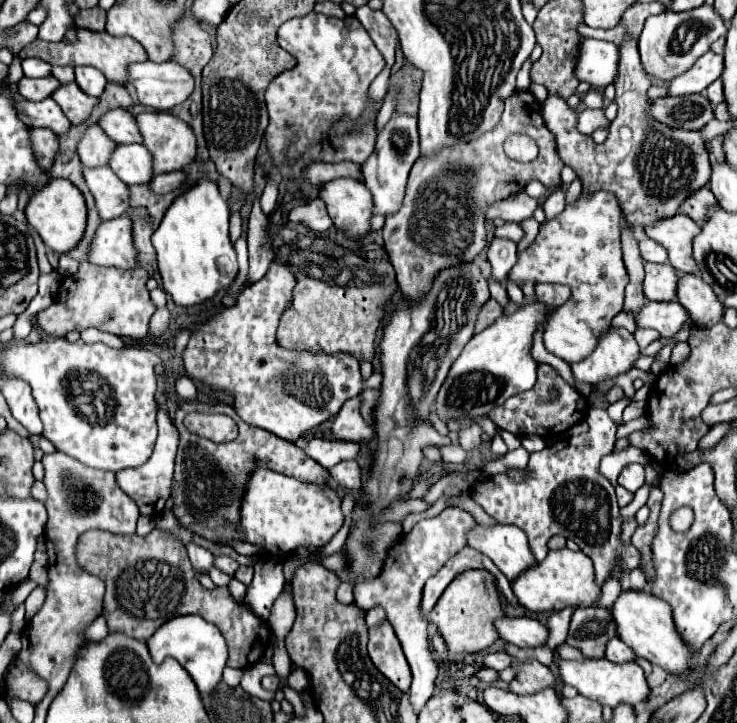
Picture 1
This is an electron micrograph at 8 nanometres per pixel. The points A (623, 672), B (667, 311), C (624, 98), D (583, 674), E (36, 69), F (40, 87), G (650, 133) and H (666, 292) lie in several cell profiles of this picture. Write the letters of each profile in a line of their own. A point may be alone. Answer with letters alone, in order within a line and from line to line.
A D
B
C G
E
F
H

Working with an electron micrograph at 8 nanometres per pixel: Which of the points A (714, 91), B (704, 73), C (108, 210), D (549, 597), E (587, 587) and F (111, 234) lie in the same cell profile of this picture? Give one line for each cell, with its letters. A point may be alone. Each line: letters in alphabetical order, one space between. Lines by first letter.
A
B
C
D E
F

